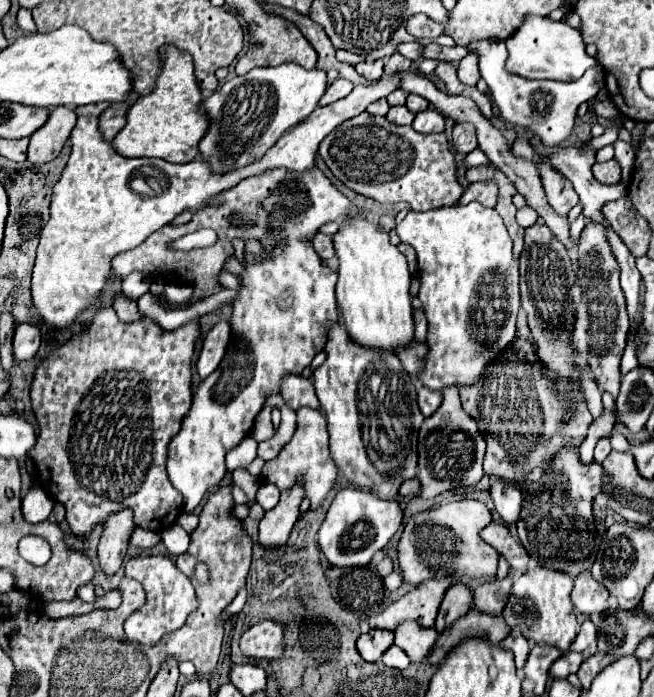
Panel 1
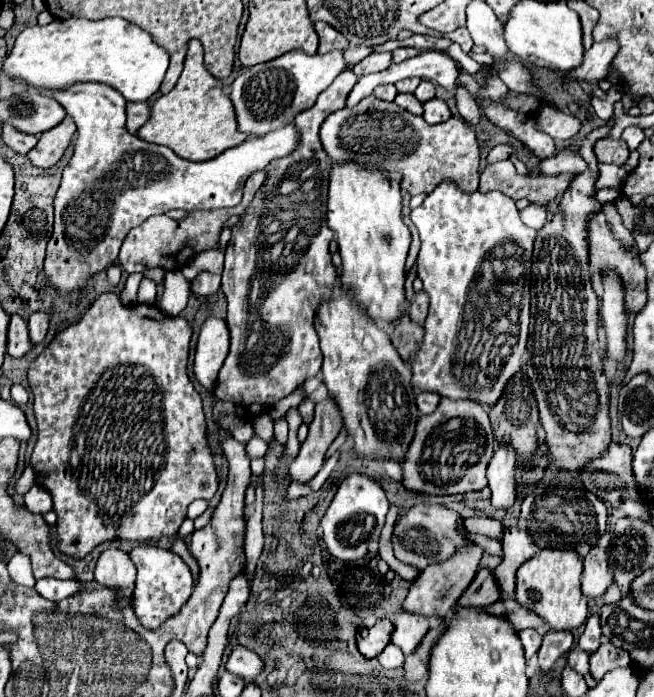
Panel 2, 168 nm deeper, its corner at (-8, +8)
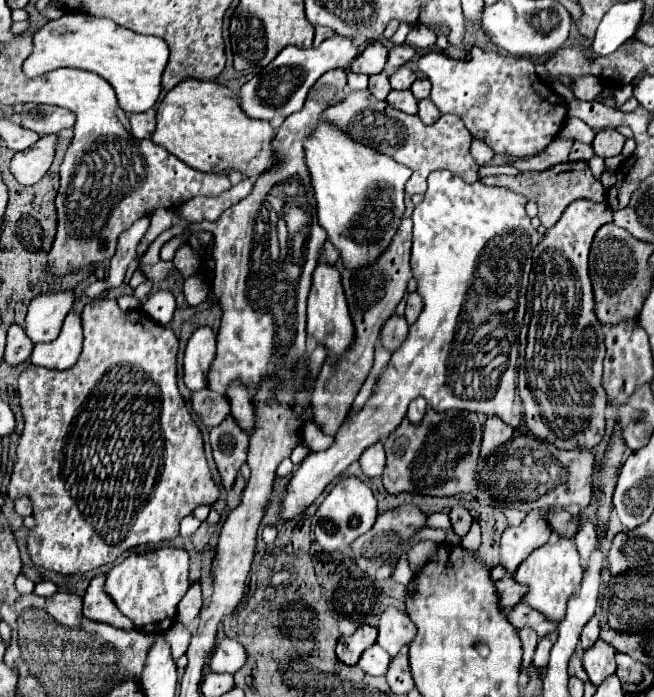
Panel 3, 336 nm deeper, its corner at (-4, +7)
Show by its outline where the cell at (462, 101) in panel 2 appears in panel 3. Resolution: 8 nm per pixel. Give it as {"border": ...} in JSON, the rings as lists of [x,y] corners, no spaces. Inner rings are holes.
{"border":[[[472,137],[472,147],[470,147],[470,153],[472,153],[472,157],[480,163],[480,165],[484,165],[484,163],[488,163],[490,159],[492,159],[492,155],[494,155],[494,151],[482,141],[482,139],[476,139],[476,137]]]}

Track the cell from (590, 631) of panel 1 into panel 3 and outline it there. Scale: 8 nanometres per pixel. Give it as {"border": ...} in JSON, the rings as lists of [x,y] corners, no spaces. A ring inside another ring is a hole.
{"border":[[[592,617],[592,619],[588,621],[588,625],[584,625],[584,629],[582,629],[582,635],[580,635],[582,647],[584,647],[584,649],[592,647],[594,641],[598,639],[598,635],[600,635],[600,623],[598,623],[596,617]]]}

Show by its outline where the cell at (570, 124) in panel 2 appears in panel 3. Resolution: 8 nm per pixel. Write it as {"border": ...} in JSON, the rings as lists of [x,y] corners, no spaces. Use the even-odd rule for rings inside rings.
{"border":[[[568,117],[562,123],[562,129],[558,131],[560,139],[572,139],[572,141],[582,141],[582,143],[590,143],[590,141],[593,141],[595,135],[596,133],[593,129],[590,129],[584,121],[574,119],[574,117]]]}

